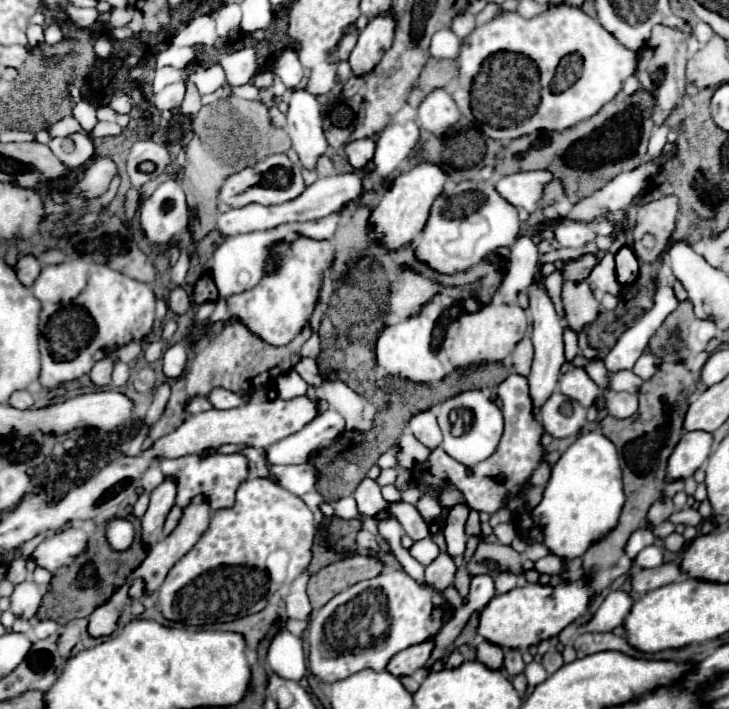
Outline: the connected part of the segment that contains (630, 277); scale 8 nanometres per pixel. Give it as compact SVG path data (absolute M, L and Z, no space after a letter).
M626 245L616 253L616 275L622 285L632 283L638 277L638 257Z

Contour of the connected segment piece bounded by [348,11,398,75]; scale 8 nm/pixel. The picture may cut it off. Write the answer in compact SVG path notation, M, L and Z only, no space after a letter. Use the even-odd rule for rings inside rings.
M392 11L384 15L376 15L364 31L360 31L358 43L350 55L350 65L354 75L364 75L376 67L376 63L382 59L384 51L392 47L392 39L396 33L398 21L394 19Z

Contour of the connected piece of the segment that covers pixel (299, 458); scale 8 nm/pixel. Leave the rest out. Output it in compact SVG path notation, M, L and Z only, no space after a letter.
M328 409L320 413L312 423L308 423L302 431L288 435L286 439L270 445L266 449L266 461L270 465L276 463L306 463L310 453L320 445L330 445L332 439L344 431L346 419L334 411Z

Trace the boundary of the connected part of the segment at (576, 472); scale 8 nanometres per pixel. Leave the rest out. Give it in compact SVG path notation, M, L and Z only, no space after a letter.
M590 431L580 435L554 463L550 483L532 517L544 529L544 545L562 559L574 559L582 557L594 541L616 527L622 505L624 491L618 451L606 435Z

